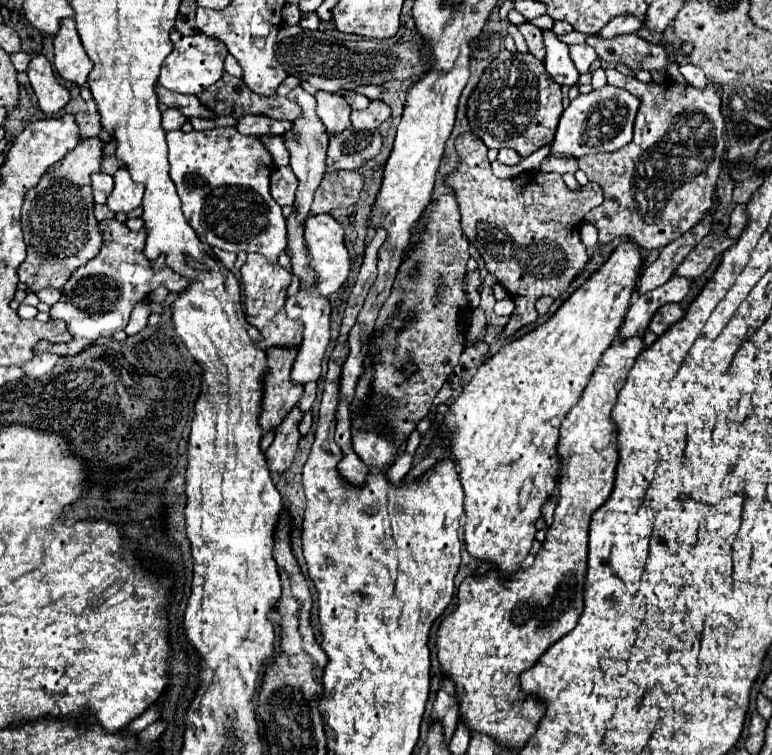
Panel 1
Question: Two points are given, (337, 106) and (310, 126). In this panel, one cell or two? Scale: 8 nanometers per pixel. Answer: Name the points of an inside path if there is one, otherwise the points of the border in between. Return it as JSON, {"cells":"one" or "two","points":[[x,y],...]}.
{"cells":"two","points":[[300,85],[306,92],[314,96],[316,114],[327,131]]}

